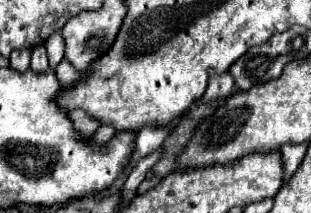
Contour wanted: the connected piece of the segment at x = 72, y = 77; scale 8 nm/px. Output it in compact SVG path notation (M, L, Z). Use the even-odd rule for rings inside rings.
M62 60L55 69L60 84L70 86L84 78L84 71L77 71L66 60Z

